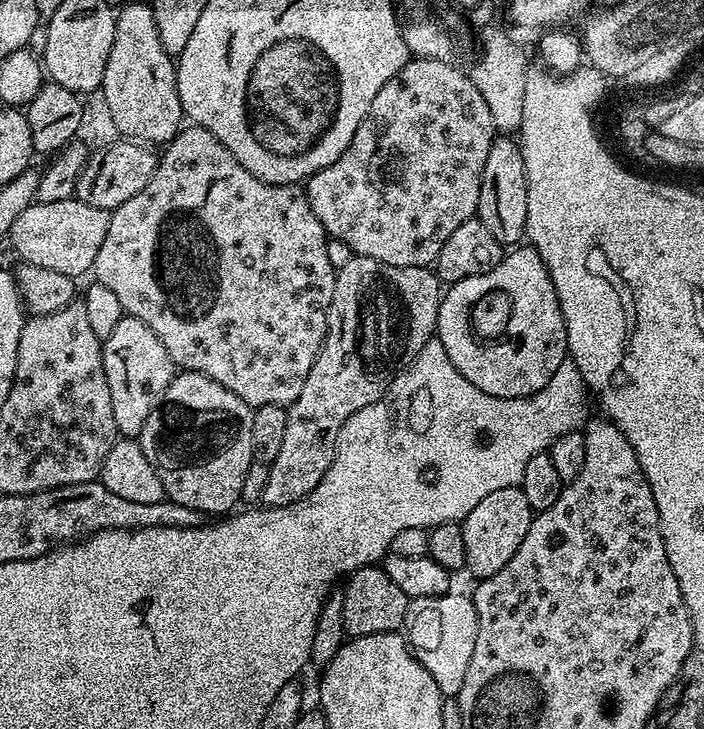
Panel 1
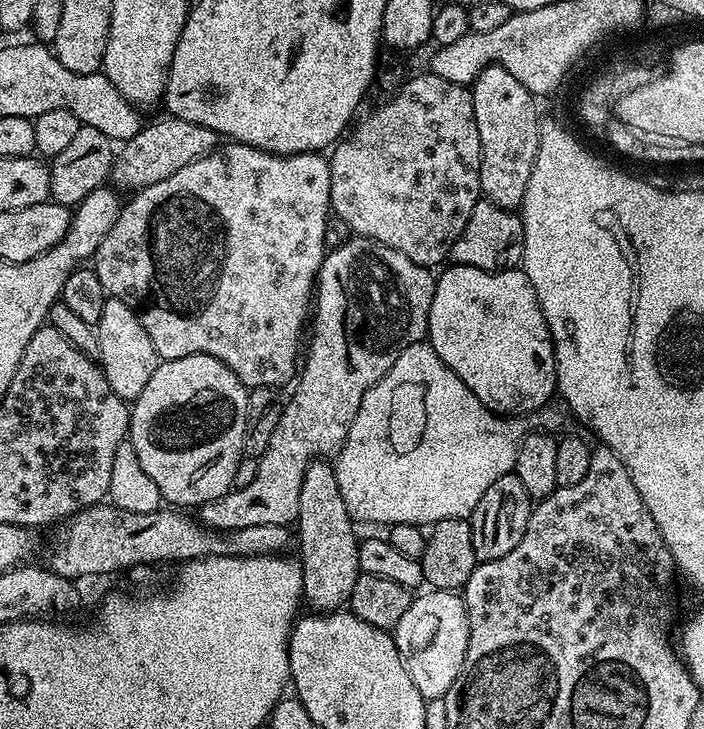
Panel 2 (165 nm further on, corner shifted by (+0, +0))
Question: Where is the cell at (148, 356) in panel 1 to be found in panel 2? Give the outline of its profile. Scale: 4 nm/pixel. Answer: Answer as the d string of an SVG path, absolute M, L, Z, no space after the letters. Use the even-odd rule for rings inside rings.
M105 299L102 306L102 318L95 325L98 342L98 363L104 372L106 382L110 382L110 390L118 394L125 402L131 402L142 394L146 382L159 366L160 355L154 350L154 342L150 342L150 334L138 322L134 310L121 300Z

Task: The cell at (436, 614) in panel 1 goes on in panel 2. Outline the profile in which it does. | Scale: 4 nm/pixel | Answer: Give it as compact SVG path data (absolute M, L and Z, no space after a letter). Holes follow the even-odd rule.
M435 589L426 592L413 597L392 633L411 681L429 701L443 699L461 672L469 645L469 616L459 593Z

